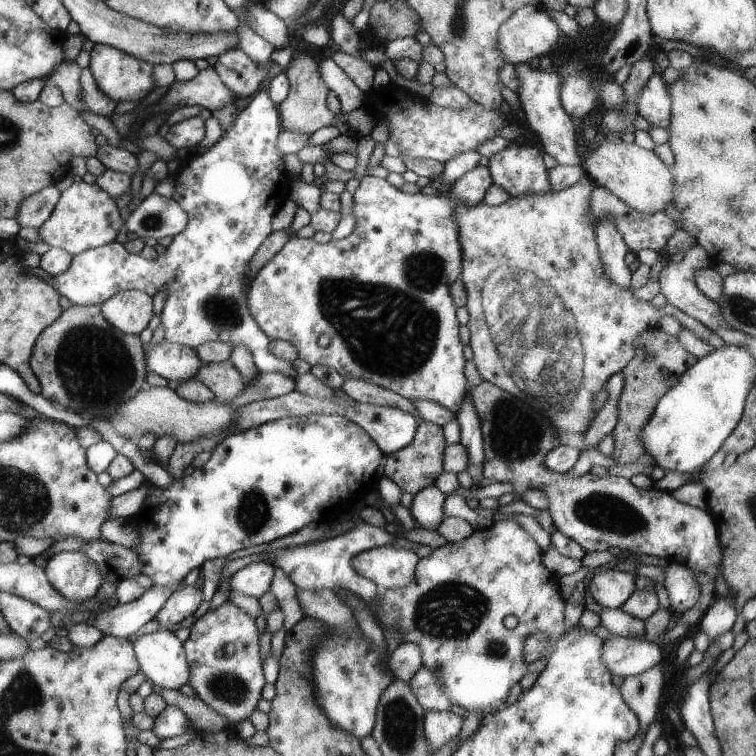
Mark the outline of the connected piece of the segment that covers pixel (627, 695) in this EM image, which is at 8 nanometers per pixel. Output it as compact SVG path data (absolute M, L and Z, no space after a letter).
M661 662L650 666L636 675L627 676L618 686L623 702L630 707L637 718L637 737L643 733L659 713L658 705L665 678Z

